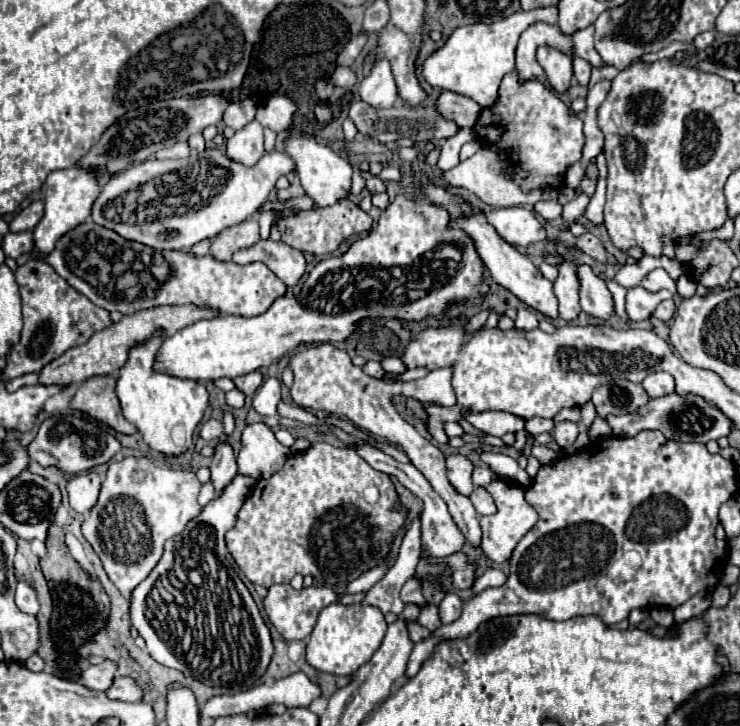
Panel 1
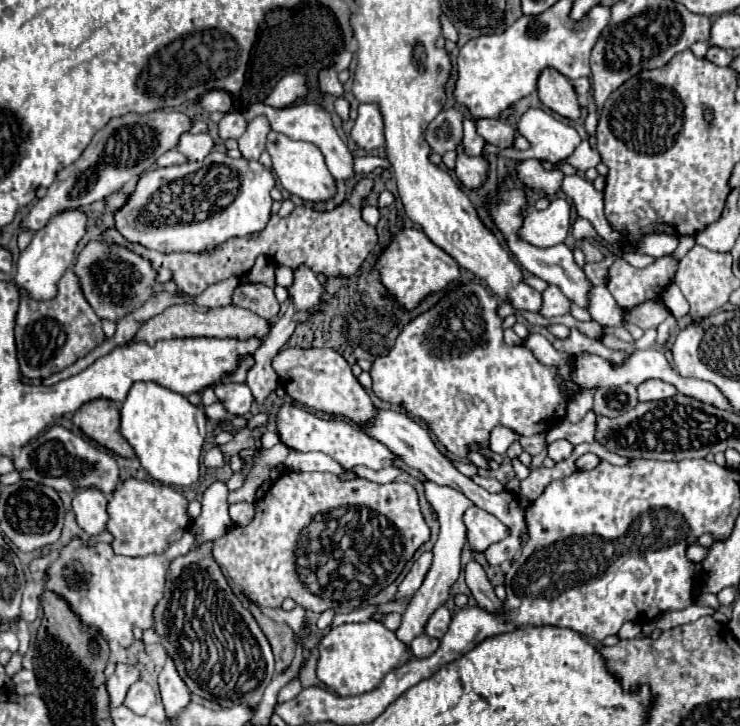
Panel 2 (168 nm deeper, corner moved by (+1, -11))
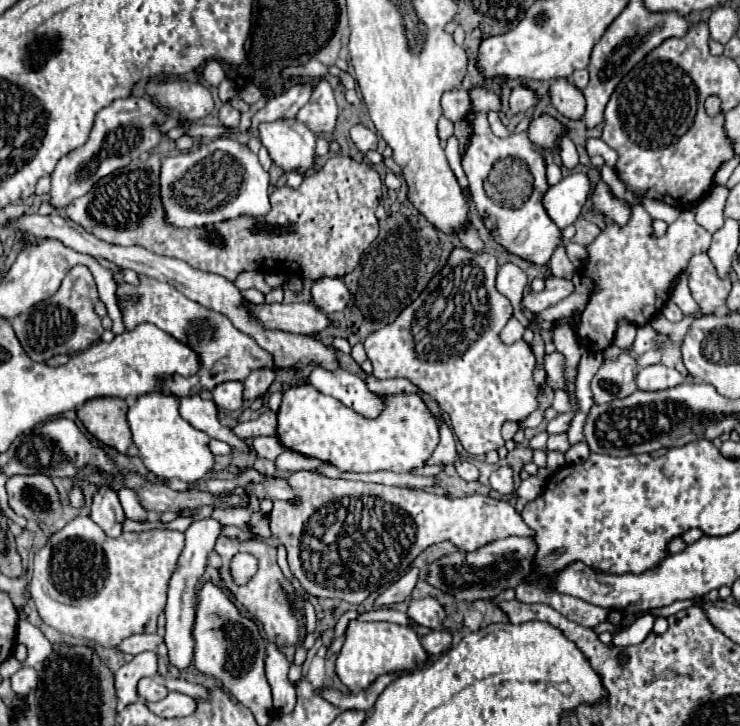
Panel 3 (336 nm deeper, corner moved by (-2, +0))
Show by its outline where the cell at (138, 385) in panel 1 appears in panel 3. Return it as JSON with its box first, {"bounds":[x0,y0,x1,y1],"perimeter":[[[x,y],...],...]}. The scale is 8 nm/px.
{"bounds":[128,392,214,482],"perimeter":[[[150,392],[138,396],[136,402],[128,408],[128,424],[132,430],[132,438],[136,448],[140,450],[140,458],[144,466],[166,480],[178,478],[182,482],[198,482],[212,470],[214,456],[208,448],[210,436],[180,416],[180,398],[164,392]]]}

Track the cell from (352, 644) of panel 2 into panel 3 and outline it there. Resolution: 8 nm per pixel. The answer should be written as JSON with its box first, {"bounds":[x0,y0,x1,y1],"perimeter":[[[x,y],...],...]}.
{"bounds":[336,620,428,692],"perimeter":[[[350,620],[346,628],[344,646],[336,658],[336,674],[350,688],[350,692],[360,692],[368,688],[380,674],[386,672],[412,672],[416,666],[424,664],[428,658],[426,650],[420,644],[420,638],[410,626],[390,624],[390,622],[362,622]]]}

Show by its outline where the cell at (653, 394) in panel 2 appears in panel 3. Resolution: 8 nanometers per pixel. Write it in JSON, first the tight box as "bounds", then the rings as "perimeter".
{"bounds":[636,364,684,390],"perimeter":[[[654,364],[654,366],[646,366],[638,372],[636,384],[640,390],[666,390],[672,388],[676,384],[682,384],[684,378],[680,376],[680,372],[676,368],[668,368],[664,364]]]}

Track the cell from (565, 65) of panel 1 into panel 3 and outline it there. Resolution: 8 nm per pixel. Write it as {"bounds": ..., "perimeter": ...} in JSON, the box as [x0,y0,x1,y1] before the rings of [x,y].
{"bounds":[550,78,586,120],"perimeter":[[[566,78],[552,80],[552,84],[550,84],[550,100],[552,100],[554,108],[560,114],[564,114],[566,118],[572,118],[572,120],[582,118],[582,114],[586,110],[586,108],[582,108],[582,106],[586,106],[582,92]]]}

